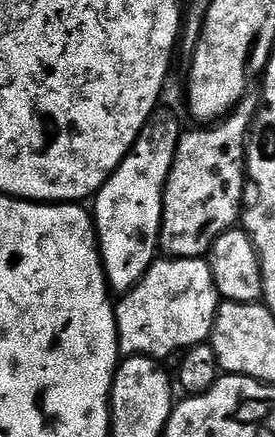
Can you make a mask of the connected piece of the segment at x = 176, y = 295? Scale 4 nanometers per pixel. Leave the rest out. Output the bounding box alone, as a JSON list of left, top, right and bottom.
[114,259,209,344]

